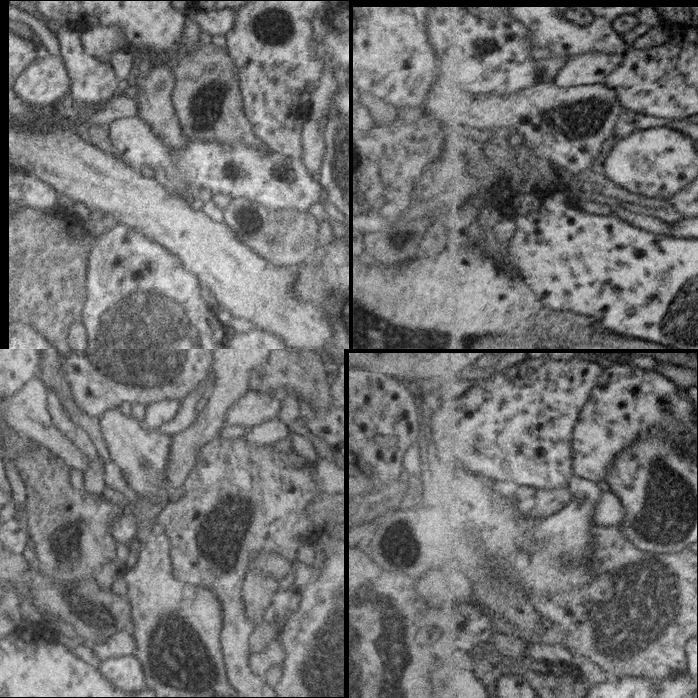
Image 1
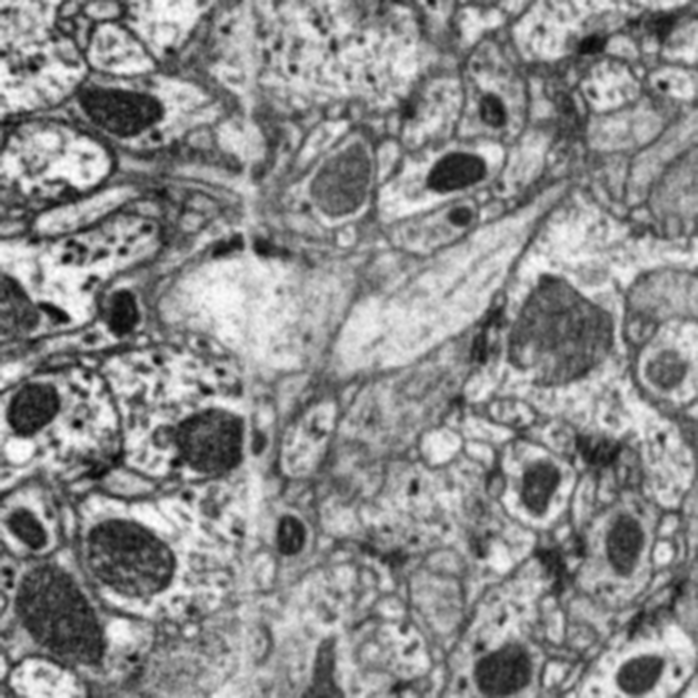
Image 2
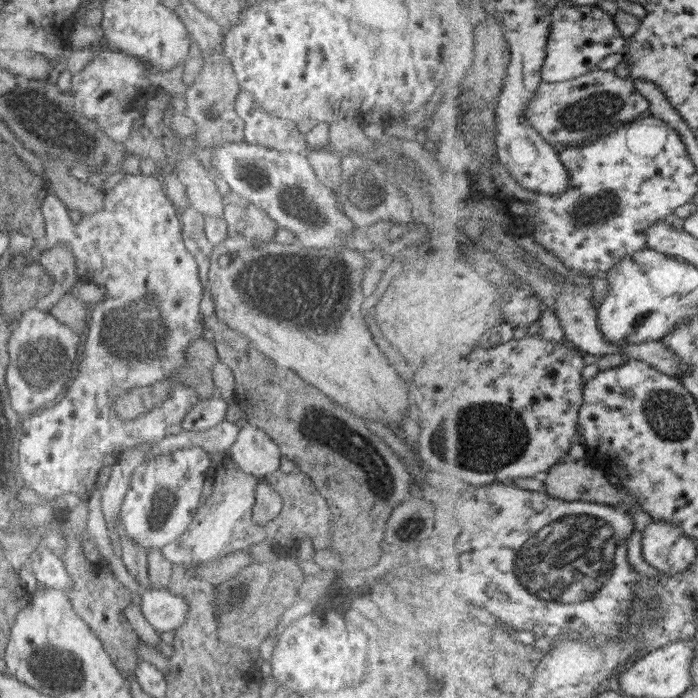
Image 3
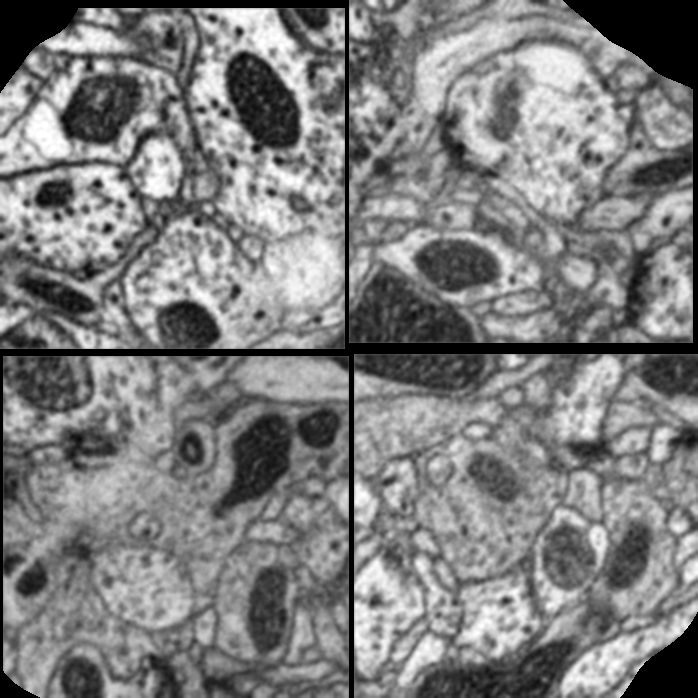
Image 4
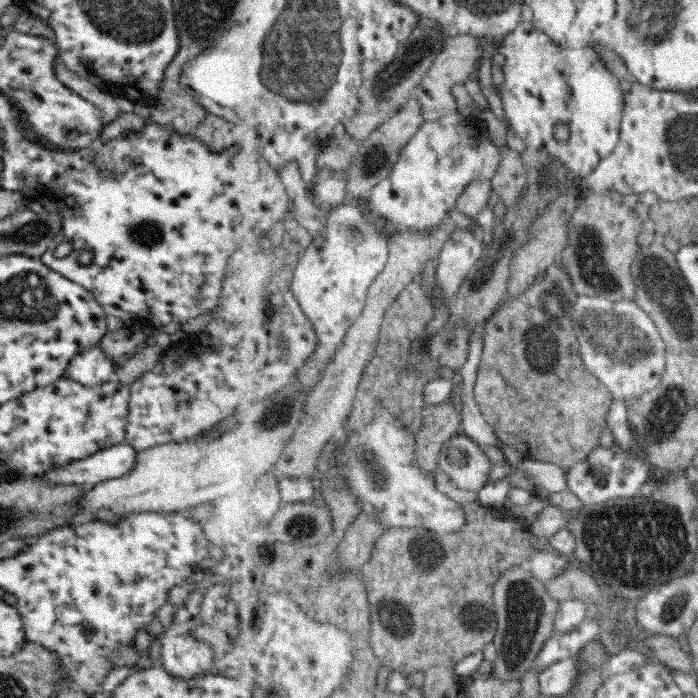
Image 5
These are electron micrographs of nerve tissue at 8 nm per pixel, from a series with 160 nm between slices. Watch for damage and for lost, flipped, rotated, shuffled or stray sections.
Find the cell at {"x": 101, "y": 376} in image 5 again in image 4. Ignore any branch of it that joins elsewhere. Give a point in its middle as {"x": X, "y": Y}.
{"x": 156, "y": 170}

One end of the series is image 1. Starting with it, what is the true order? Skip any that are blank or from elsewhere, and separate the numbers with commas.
1, 2, 3, 4, 5

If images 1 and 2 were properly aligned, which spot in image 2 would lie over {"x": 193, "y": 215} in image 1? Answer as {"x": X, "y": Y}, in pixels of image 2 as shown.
{"x": 513, "y": 214}

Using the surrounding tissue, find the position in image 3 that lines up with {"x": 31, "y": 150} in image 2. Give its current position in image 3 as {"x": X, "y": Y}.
{"x": 666, "y": 150}

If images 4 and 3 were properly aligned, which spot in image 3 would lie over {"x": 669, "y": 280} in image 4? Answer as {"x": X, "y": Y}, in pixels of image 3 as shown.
{"x": 148, "y": 85}

